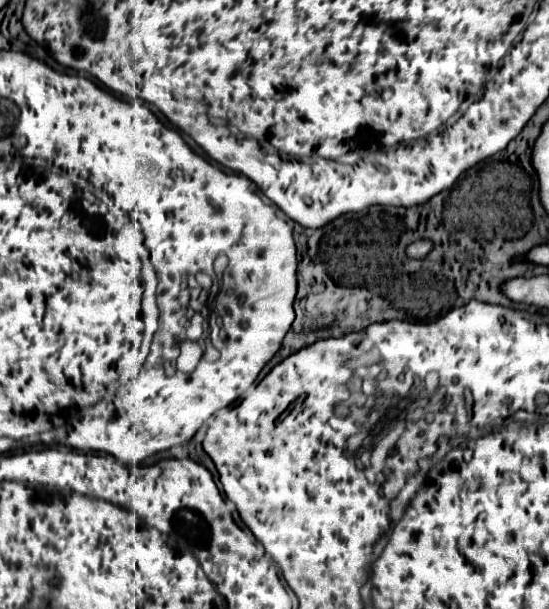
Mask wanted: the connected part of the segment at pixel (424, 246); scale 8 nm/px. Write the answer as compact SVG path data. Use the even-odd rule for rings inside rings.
M415 241L415 243L407 245L407 257L411 257L411 259L423 259L429 251L431 251L429 241Z

